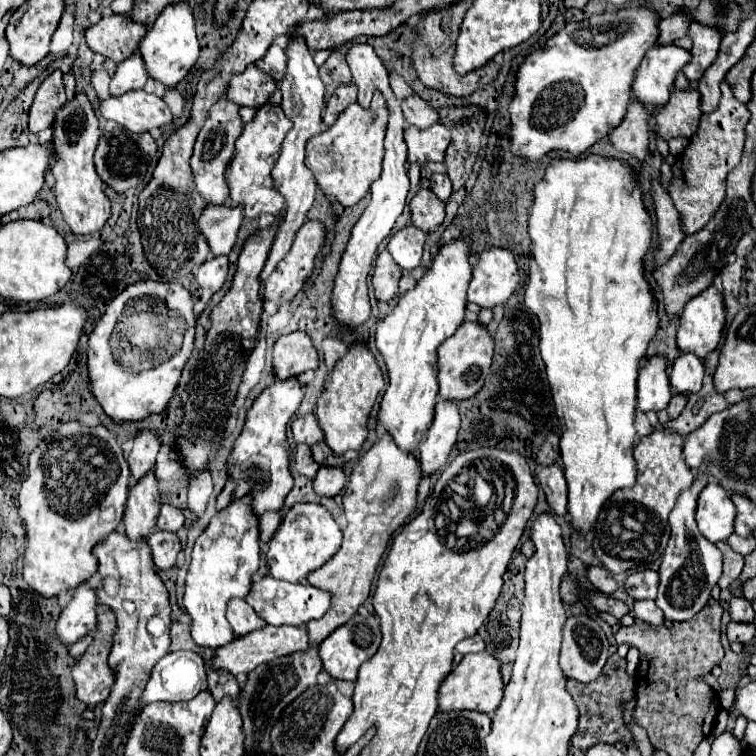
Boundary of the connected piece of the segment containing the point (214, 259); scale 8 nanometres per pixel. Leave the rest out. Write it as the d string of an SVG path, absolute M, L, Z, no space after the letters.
M211 256L211 258L207 258L195 272L195 278L197 278L199 286L211 288L213 292L217 292L223 286L225 278L227 278L227 266L229 266L227 256Z

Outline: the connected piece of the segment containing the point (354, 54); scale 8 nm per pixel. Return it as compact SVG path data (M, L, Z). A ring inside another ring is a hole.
M353 44L347 50L347 64L353 74L353 82L359 88L359 104L369 108L373 92L381 90L385 98L391 98L389 72L385 70L381 58L369 44Z

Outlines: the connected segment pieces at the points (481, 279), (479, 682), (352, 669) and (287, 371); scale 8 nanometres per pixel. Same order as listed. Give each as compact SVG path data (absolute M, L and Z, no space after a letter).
M489 248L479 254L479 260L473 268L473 278L469 284L467 298L469 302L479 304L481 308L495 308L497 304L505 304L509 296L519 288L521 276L515 262L515 256L507 248Z
M489 652L465 654L463 660L451 670L439 690L439 710L479 710L485 714L493 714L503 698L503 676L499 660Z
M355 614L347 624L343 624L341 628L337 628L335 632L331 632L325 642L319 646L319 656L323 660L323 668L339 680L355 680L357 672L361 668L361 664L365 664L365 660L373 658L373 654L379 650L381 644L381 628L379 628L379 620L375 616L361 616Z
M297 330L287 336L281 336L275 342L273 366L279 380L299 376L307 370L317 370L317 350L307 332Z

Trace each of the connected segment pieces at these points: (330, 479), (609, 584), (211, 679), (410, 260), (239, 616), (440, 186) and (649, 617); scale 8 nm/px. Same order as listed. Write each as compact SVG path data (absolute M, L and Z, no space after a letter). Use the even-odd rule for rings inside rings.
M321 466L317 476L313 478L313 486L315 486L315 494L317 496L325 496L325 498L333 498L337 496L343 486L345 486L345 474L341 468L329 468L329 466Z
M591 566L589 570L587 570L587 578L589 578L589 582L597 588L597 590L601 590L601 592L605 592L605 594L613 594L619 586L617 586L617 582L613 580L613 576L609 574L609 570L605 570L603 566Z
M207 670L207 682L213 698L219 702L223 696L231 696L233 700L239 698L241 686L237 684L235 676L225 670Z
M405 226L389 238L387 250L405 272L411 272L421 264L423 244L425 244L425 232L415 226Z
M233 598L229 602L227 620L233 628L235 638L241 638L245 634L251 634L253 630L261 630L267 626L265 622L261 622L261 618L257 618L255 610L245 600L239 600L239 598Z
M433 174L431 178L431 190L437 194L441 202L447 202L451 196L451 182L445 174Z
M639 600L633 604L633 614L637 620L643 620L643 622L651 622L653 626L657 624L663 624L663 612L655 606L653 600Z

